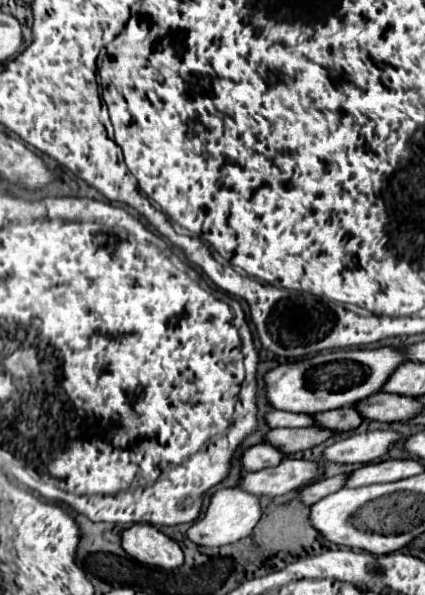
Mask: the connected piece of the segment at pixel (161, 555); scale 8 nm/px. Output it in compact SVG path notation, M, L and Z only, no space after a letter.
M132 525L122 531L122 549L136 561L162 569L176 569L184 563L184 553L176 541L150 525Z

